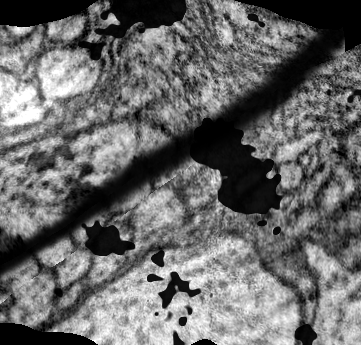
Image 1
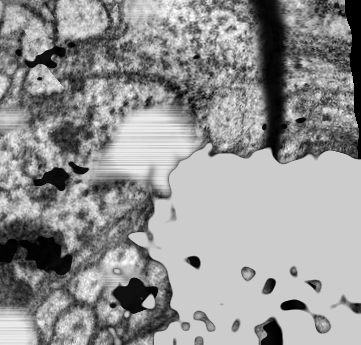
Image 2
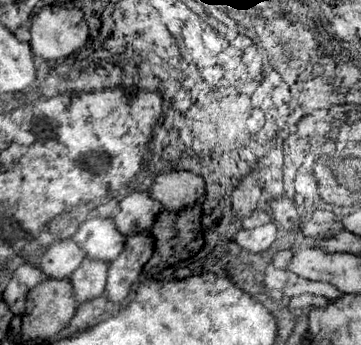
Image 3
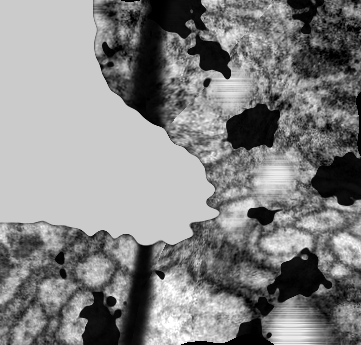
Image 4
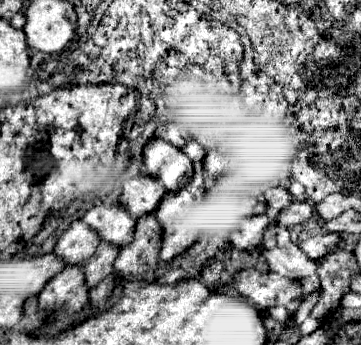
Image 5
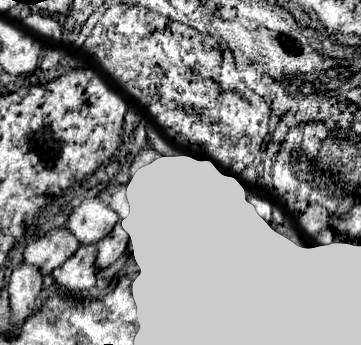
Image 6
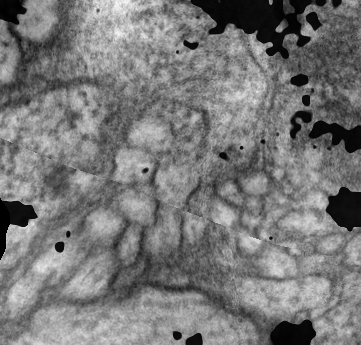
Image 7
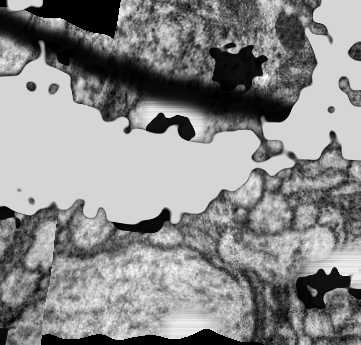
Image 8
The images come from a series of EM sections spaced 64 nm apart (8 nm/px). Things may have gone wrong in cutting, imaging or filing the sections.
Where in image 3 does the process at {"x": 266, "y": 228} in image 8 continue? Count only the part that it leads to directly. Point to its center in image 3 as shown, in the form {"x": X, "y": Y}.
{"x": 349, "y": 273}

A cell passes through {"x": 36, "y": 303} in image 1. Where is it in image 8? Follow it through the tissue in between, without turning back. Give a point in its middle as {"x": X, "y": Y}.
{"x": 93, "y": 225}

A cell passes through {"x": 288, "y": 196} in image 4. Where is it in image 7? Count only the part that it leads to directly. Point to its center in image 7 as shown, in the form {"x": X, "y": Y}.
{"x": 277, "y": 197}

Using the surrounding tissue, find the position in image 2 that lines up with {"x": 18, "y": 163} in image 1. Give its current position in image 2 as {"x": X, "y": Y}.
{"x": 45, "y": 141}

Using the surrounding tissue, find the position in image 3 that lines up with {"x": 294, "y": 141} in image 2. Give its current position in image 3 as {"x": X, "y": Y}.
{"x": 318, "y": 160}

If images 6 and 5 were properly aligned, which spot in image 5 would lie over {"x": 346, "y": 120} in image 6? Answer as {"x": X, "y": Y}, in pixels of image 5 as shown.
{"x": 360, "y": 117}

